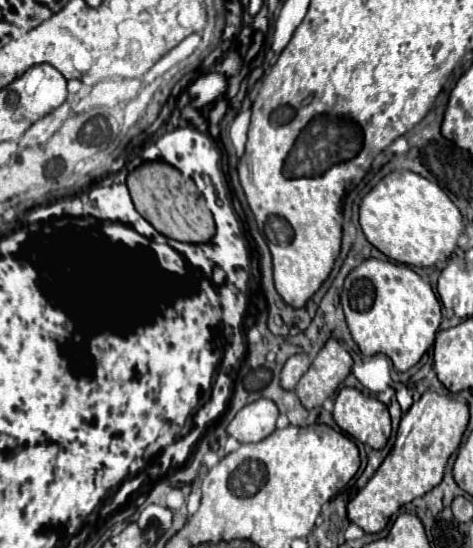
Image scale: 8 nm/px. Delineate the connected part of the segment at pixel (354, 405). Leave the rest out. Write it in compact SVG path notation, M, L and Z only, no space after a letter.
M352 387L340 389L332 417L346 435L372 449L382 449L392 431L388 407L376 397L364 395Z

